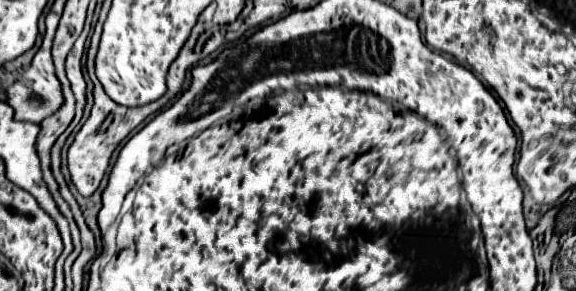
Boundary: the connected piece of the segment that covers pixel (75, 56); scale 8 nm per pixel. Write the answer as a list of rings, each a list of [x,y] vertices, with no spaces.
[[[85,33],[75,41],[71,53],[67,55],[67,79],[71,81],[71,87],[73,87],[73,93],[77,97],[77,113],[79,117],[75,117],[77,121],[81,119],[83,115],[83,109],[85,109],[85,89],[87,89],[87,83],[83,79],[83,73],[81,73],[81,57],[83,57],[83,49],[85,49]]]

